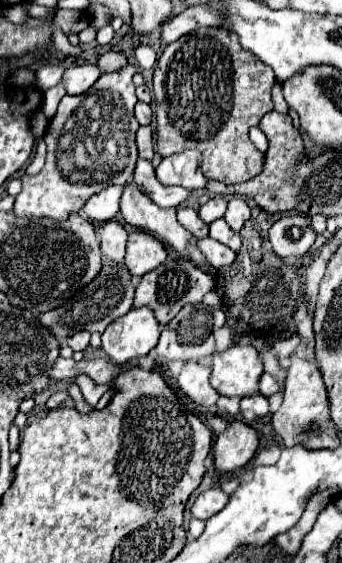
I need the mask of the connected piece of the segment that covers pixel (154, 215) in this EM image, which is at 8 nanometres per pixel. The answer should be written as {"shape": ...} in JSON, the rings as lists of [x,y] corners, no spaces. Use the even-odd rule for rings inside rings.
{"shape":[[[131,184],[121,196],[121,214],[127,224],[149,232],[163,244],[171,246],[179,256],[187,254],[193,234],[177,222],[175,208],[157,206],[135,184]]]}

